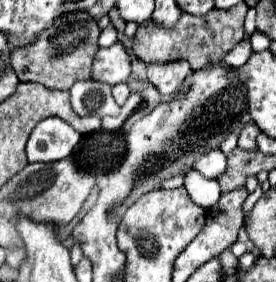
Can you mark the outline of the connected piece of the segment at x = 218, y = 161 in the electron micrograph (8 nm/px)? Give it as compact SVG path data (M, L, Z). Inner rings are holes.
M211 150L205 156L201 156L195 164L195 170L199 170L205 178L219 178L227 170L227 158L221 150Z

